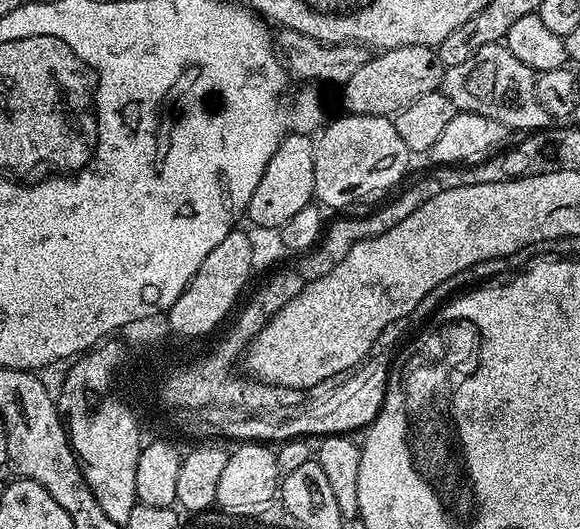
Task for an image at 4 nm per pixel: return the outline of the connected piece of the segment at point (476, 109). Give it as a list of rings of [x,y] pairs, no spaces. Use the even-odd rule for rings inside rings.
[[[495,42],[478,48],[478,52],[474,52],[474,56],[470,56],[470,60],[465,60],[463,64],[447,67],[444,71],[442,92],[446,96],[450,96],[457,111],[478,116],[490,116],[494,120],[498,120],[498,124],[502,124],[510,132],[516,132],[516,130],[544,132],[549,129],[550,115],[546,108],[542,108],[542,104],[538,100],[536,75],[537,71],[522,64],[522,60],[518,60],[518,56],[514,56],[514,52],[510,52],[507,45]]]

